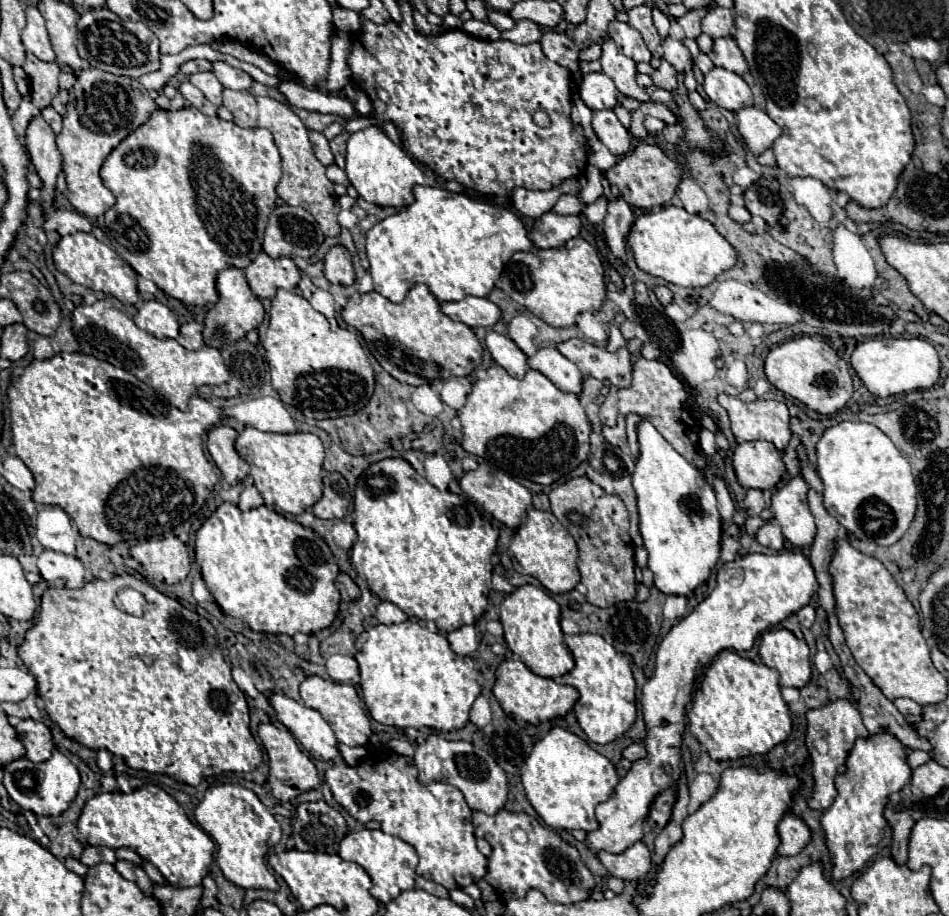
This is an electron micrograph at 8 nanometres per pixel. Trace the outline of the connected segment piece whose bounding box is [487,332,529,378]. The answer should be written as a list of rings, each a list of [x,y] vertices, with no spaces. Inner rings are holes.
[[[489,332],[487,348],[497,364],[501,364],[513,378],[523,378],[529,370],[527,356],[515,346],[515,342],[503,334]]]

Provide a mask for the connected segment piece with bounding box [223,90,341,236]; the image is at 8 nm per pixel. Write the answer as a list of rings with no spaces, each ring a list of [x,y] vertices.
[[[223,92],[223,106],[233,114],[233,122],[241,128],[267,128],[275,136],[275,144],[283,158],[283,178],[277,186],[279,198],[289,206],[301,206],[319,220],[325,236],[339,236],[341,226],[337,222],[339,204],[337,194],[333,192],[333,182],[325,176],[325,166],[317,160],[313,146],[309,142],[309,130],[301,122],[301,118],[289,108],[285,102],[277,102],[273,98],[253,96],[249,92]]]

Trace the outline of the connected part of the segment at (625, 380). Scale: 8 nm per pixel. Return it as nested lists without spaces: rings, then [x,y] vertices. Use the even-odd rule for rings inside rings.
[[[579,338],[561,342],[557,350],[567,356],[579,370],[587,376],[595,376],[597,380],[609,380],[617,388],[625,388],[631,384],[631,354],[627,348],[619,348],[617,352],[607,352],[601,346],[589,344]]]

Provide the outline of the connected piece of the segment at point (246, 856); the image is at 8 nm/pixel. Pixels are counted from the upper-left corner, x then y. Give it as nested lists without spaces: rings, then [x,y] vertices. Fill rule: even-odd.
[[[239,784],[211,786],[205,798],[195,808],[195,818],[201,828],[217,844],[217,864],[225,878],[241,888],[277,890],[277,880],[267,868],[267,854],[281,838],[281,826],[269,808],[257,798],[255,792]]]

